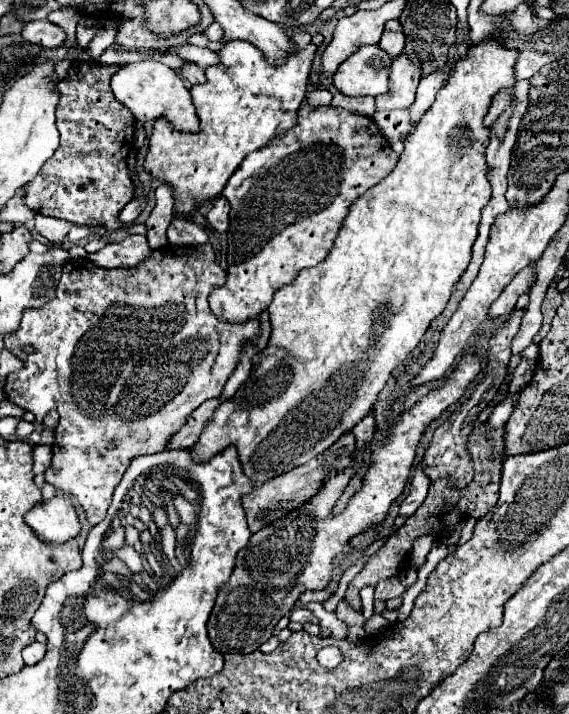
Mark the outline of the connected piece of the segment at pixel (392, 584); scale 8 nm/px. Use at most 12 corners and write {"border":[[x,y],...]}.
{"border":[[396,576],[380,580],[374,590],[374,612],[386,608],[388,598],[404,594]]}

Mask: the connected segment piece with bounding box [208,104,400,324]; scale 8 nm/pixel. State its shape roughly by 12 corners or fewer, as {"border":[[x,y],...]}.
{"border":[[304,104],[248,154],[228,278],[240,324],[328,256],[400,156],[374,120]]}

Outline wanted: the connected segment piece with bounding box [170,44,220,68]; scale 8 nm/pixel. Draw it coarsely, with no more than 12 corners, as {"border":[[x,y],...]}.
{"border":[[184,44],[172,54],[198,64],[200,68],[220,64],[216,52]]}

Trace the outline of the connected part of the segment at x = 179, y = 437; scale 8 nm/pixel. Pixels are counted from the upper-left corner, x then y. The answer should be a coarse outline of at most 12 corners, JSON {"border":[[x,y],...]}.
{"border":[[206,400],[172,436],[166,450],[190,448],[220,404]]}

